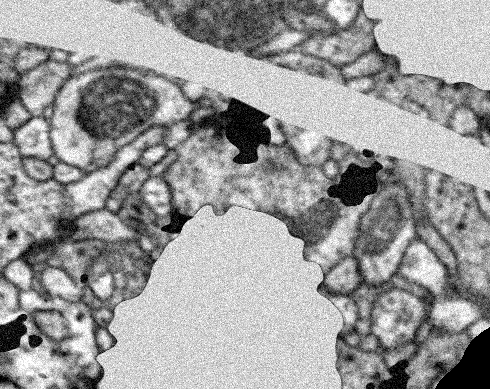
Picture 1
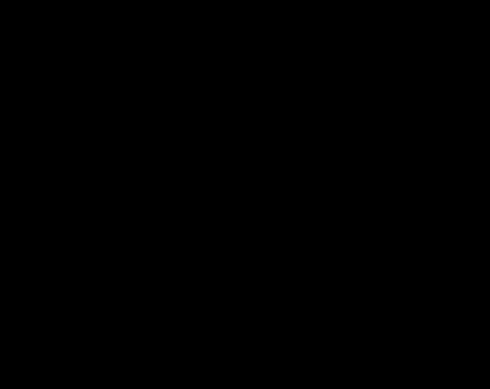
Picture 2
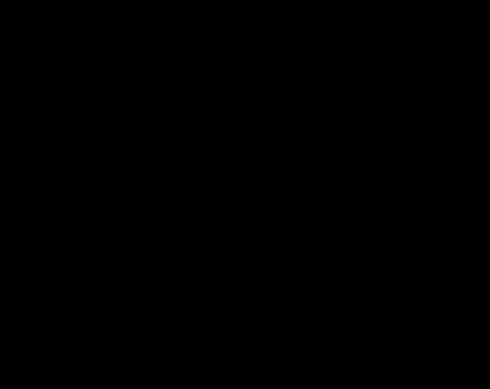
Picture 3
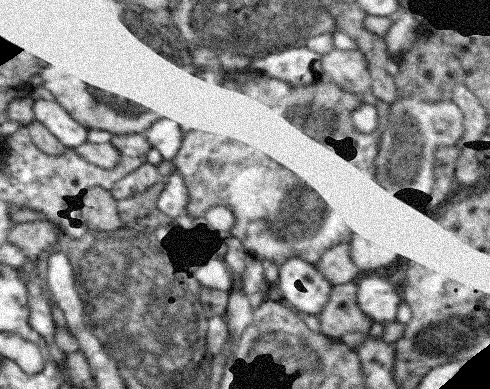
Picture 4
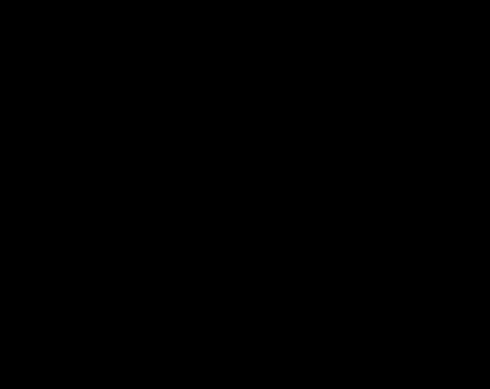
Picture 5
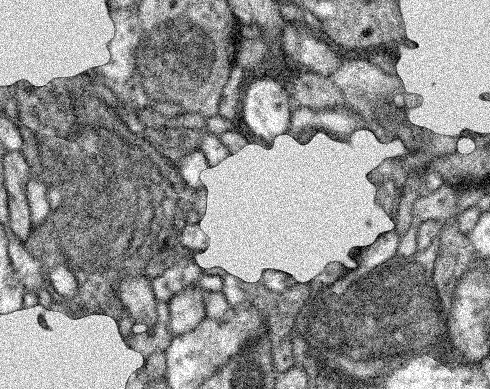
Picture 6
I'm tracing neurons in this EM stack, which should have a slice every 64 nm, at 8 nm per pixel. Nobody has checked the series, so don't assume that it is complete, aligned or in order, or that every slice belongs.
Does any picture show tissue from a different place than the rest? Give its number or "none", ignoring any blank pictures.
none

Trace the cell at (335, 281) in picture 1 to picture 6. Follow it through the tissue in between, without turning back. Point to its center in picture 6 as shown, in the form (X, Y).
(315, 92)

